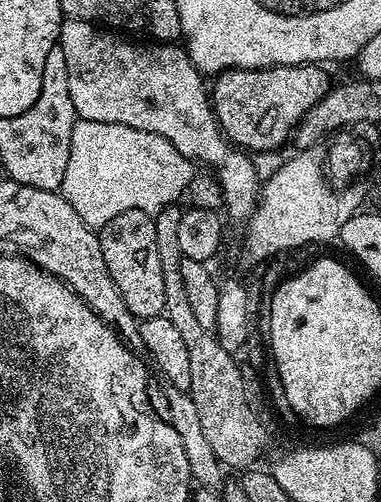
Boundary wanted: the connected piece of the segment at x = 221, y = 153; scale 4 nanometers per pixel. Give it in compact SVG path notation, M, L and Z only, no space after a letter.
M66 18L61 25L61 38L59 46L63 49L63 57L67 57L67 85L71 85L71 101L77 110L78 119L86 119L87 121L103 121L104 123L118 123L119 125L127 125L131 129L143 129L147 133L155 133L159 137L163 137L167 141L171 141L171 145L175 145L175 149L179 149L179 153L183 153L183 157L196 160L198 164L206 163L206 168L212 169L218 181L221 183L221 192L225 198L223 211L226 216L230 215L233 219L248 220L253 210L257 207L257 200L261 194L263 186L262 180L257 180L257 167L252 163L250 156L244 150L238 149L230 144L225 138L220 125L217 123L217 116L213 114L213 105L211 102L210 92L207 90L206 80L203 78L202 72L197 70L197 66L191 61L189 52L184 46L174 45L173 43L163 43L160 41L145 41L149 43L132 43L124 34L118 33L113 29L106 29L104 26L88 23L82 19Z

